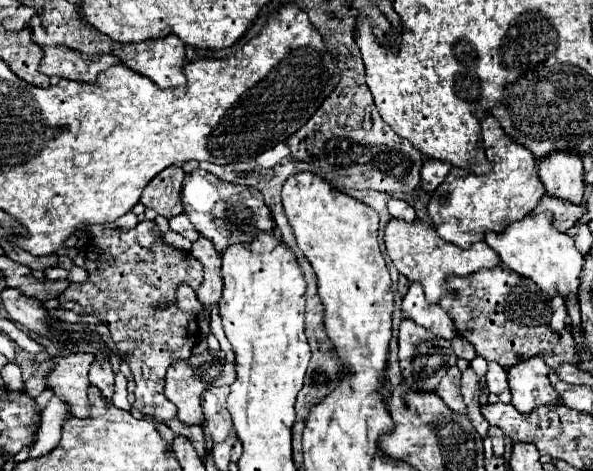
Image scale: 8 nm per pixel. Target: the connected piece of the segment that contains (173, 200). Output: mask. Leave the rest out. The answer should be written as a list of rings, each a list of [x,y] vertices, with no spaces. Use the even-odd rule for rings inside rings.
[[[170,165],[170,169],[164,169],[162,173],[158,173],[158,177],[154,177],[154,181],[150,181],[150,185],[146,185],[140,201],[166,219],[180,215],[184,211],[180,199],[184,177],[186,173],[180,165]]]

